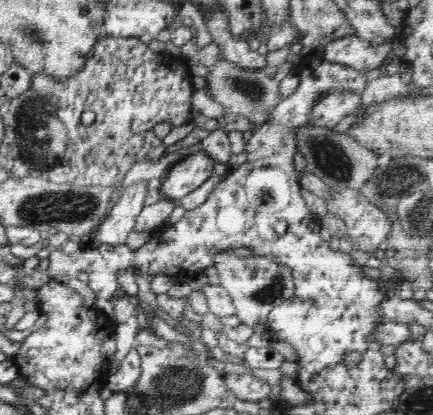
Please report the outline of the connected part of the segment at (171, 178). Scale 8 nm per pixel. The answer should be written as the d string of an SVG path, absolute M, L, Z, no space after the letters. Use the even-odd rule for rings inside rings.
M203 150L186 156L172 165L161 183L160 194L163 200L177 202L178 199L196 190L212 175L216 162Z

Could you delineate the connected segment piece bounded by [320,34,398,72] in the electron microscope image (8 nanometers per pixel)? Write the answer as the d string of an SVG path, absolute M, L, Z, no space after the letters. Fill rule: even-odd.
M352 34L352 36L332 40L320 54L326 62L344 64L355 70L366 72L379 68L392 50L398 50L397 45L373 45Z

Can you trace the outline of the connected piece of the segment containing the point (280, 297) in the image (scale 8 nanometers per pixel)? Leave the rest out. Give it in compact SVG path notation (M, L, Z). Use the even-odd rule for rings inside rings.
M232 250L218 251L212 258L220 284L227 290L235 306L235 315L248 326L263 324L269 312L294 297L292 269L287 262L270 261L266 257L238 257Z

